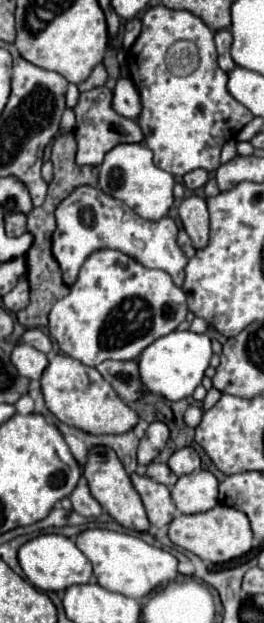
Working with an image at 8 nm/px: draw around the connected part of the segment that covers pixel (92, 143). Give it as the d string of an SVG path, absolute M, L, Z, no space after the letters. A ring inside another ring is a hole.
M96 87L92 91L86 91L80 95L78 105L74 107L76 113L76 129L74 129L74 139L78 143L76 151L76 163L78 165L100 165L104 161L104 155L114 149L116 145L122 143L142 143L144 133L140 125L132 119L126 119L118 115L112 109L112 91L108 87Z

